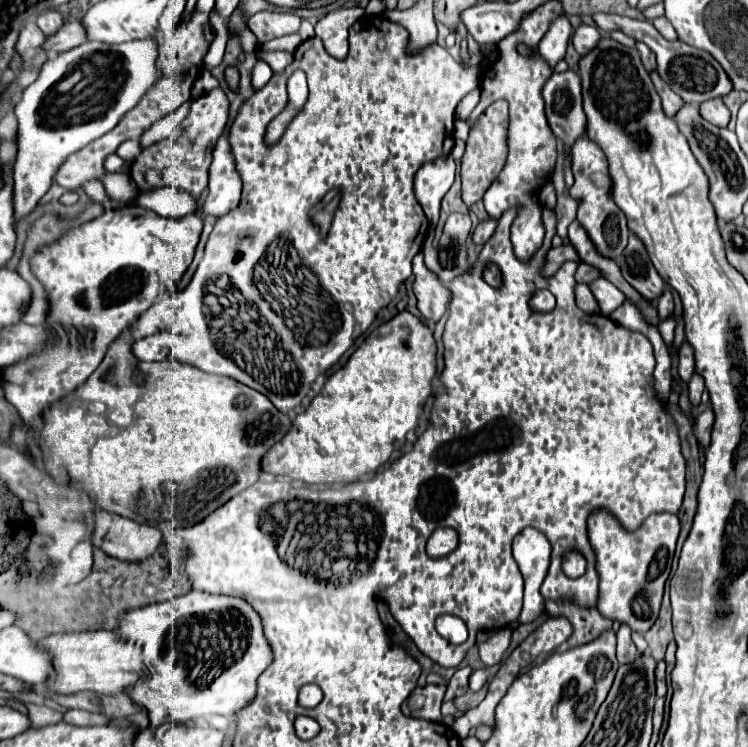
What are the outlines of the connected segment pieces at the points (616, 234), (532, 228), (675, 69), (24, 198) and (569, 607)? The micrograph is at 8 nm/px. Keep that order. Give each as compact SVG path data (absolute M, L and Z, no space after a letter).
M580 137L570 147L570 159L572 159L572 173L574 173L574 185L570 189L570 197L578 203L578 215L576 221L584 227L590 241L594 243L596 251L606 259L616 259L626 249L630 229L626 227L626 217L616 209L616 203L610 197L610 177L608 177L608 161L602 153L602 149L590 141L588 137Z
M508 41L498 61L488 71L484 71L482 83L480 83L480 89L482 89L480 103L474 107L470 115L470 119L474 121L496 99L506 99L510 103L508 159L504 169L496 177L494 185L486 191L484 207L492 219L500 219L500 215L508 207L516 207L516 205L520 207L520 211L516 213L516 219L512 221L510 233L512 233L514 253L522 261L528 261L528 257L532 257L532 253L536 253L536 249L542 245L542 239L544 239L544 229L540 219L542 207L540 207L540 201L536 199L538 197L536 193L552 177L556 167L556 137L546 123L544 99L540 97L540 85L544 85L548 77L550 77L548 63L540 55L532 55L532 53L522 55L518 53L516 41Z
M594 13L592 15L594 19L594 25L602 31L622 31L630 37L634 37L636 41L642 41L646 43L654 55L656 55L656 61L658 61L658 75L662 75L662 79L670 85L670 89L674 93L678 93L688 105L700 105L708 99L714 99L714 97L724 97L732 91L732 81L730 77L726 75L726 71L722 69L722 65L712 59L712 55L708 55L708 51L702 51L702 49L696 49L696 47L690 47L682 41L666 41L656 29L652 23L648 21L636 21L636 19L628 19L628 17L620 17L620 15L610 15L610 13Z
M154 39L130 41L120 45L86 41L70 51L58 53L54 59L48 59L42 65L38 79L24 89L22 99L16 105L16 117L18 117L18 157L14 163L16 221L28 215L38 205L42 195L50 189L52 177L56 175L58 165L64 163L64 157L76 153L84 145L92 143L94 139L114 129L120 117L124 117L124 113L132 109L136 101L140 101L142 93L146 93L150 85L160 77L160 71L156 69L156 53L158 45Z
M546 601L546 611L548 615L564 615L574 631L570 635L570 639L564 643L566 647L576 647L576 645L584 645L592 639L596 639L600 635L600 631L610 629L612 621L602 617L600 611L596 607L584 609L572 601Z

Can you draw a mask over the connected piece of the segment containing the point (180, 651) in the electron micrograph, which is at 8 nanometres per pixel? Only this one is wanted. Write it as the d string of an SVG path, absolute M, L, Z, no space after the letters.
M192 591L178 599L178 609L172 601L164 601L126 611L118 617L114 633L122 641L144 649L154 645L160 649L160 655L174 657L176 661L176 665L144 661L148 675L124 691L132 703L148 711L150 727L208 715L234 715L236 709L244 709L252 701L256 677L272 663L260 617L238 597Z

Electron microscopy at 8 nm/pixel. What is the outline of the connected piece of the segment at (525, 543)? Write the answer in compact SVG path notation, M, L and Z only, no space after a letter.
M526 527L516 535L512 551L524 577L523 607L518 621L520 624L530 623L544 611L545 601L540 587L550 565L550 543L540 531Z

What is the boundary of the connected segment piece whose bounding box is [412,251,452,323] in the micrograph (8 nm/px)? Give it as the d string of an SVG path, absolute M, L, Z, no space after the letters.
M420 251L412 260L412 273L414 276L413 292L418 299L418 311L430 323L438 323L438 319L446 313L452 291L424 265L424 255Z

